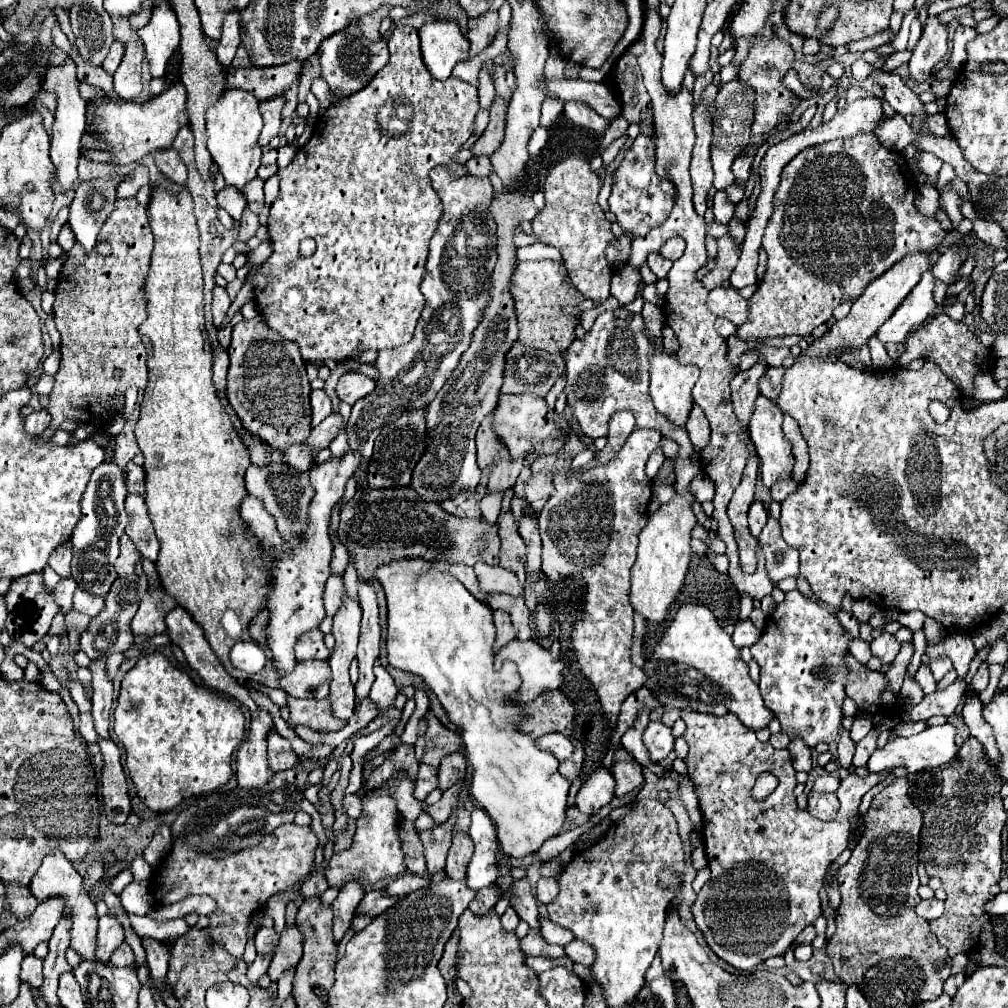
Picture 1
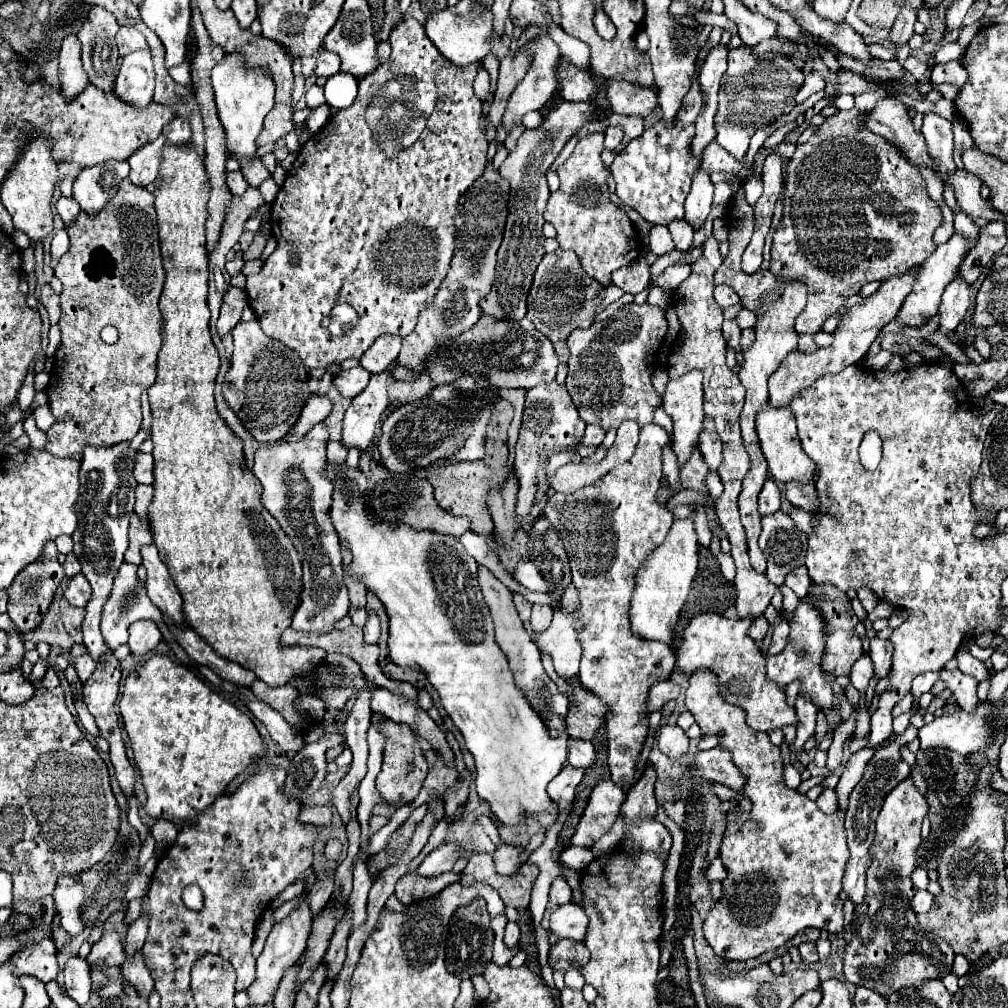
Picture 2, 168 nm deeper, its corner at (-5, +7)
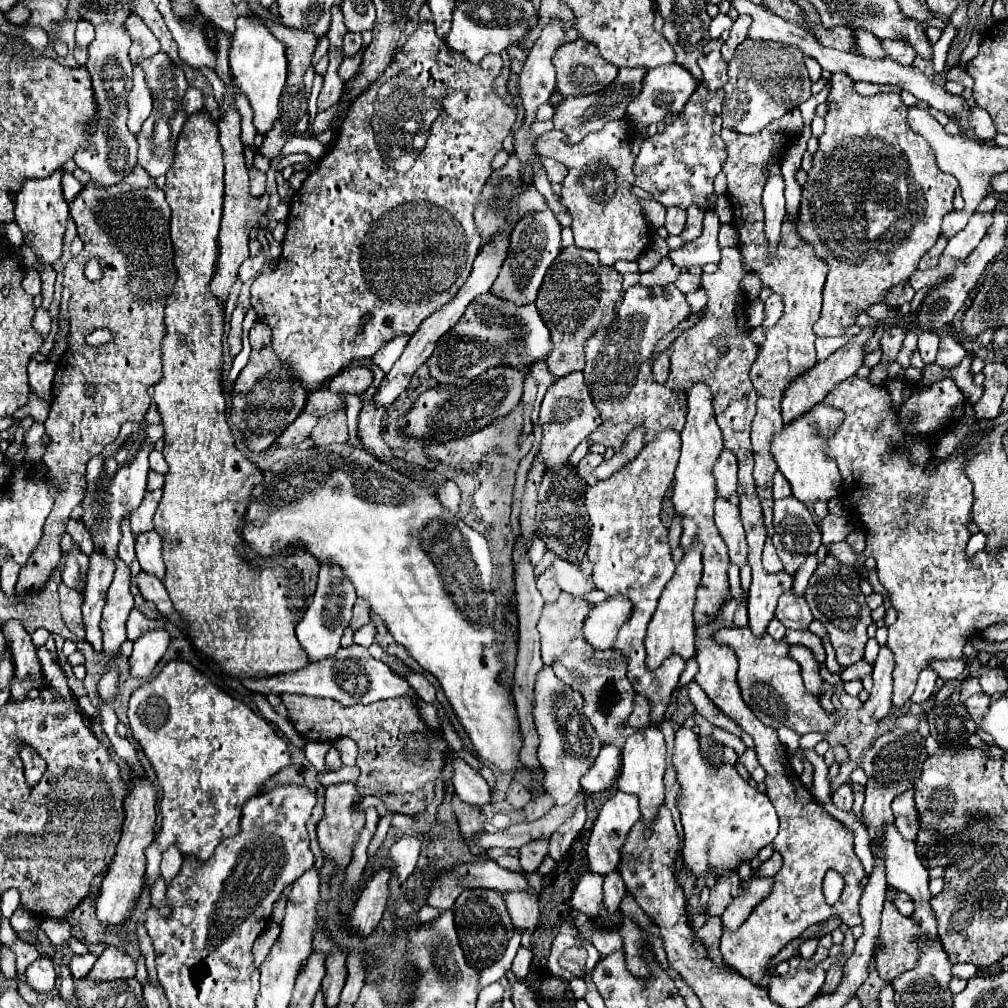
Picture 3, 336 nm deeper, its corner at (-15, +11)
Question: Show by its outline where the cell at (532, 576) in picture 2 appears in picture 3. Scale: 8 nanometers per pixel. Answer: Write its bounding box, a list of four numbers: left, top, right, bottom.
[551,558,595,596]

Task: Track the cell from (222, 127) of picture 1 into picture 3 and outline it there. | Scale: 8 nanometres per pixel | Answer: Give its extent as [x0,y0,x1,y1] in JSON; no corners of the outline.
[229,18,287,136]

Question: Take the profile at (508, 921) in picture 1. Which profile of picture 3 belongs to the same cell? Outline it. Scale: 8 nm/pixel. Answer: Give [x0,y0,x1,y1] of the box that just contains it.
[511,946,533,980]

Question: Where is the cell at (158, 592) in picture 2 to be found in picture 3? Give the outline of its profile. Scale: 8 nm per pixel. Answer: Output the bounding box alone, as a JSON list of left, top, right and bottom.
[135,530,165,580]

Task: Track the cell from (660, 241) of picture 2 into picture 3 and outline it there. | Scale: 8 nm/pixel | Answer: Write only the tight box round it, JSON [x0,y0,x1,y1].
[665,210,685,236]

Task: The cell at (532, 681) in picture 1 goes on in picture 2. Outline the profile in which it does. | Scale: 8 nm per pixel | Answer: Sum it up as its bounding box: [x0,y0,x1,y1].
[537,610,581,678]

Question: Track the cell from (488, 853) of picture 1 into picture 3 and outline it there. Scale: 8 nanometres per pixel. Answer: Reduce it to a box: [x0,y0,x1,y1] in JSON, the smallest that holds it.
[519,840,549,872]

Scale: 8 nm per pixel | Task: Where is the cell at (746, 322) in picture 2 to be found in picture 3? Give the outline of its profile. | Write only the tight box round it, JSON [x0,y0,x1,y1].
[763,294,783,326]

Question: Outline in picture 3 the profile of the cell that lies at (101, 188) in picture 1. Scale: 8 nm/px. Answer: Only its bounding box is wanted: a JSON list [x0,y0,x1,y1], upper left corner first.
[75,22,137,188]

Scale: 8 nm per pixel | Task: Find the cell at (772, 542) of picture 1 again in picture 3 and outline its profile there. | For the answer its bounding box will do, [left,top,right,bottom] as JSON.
[773,496,821,576]

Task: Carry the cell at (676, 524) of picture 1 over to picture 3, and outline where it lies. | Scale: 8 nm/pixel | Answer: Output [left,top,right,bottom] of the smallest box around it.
[645,542,703,670]

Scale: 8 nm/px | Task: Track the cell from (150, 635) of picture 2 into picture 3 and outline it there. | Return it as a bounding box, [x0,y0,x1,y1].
[129,628,169,678]

